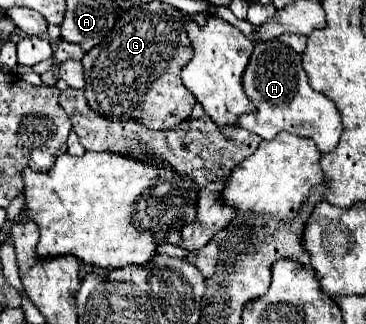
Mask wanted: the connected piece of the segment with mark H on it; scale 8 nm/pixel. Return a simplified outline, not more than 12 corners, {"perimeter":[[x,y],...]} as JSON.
{"perimeter":[[280,40],[254,46],[244,90],[258,110],[242,128],[286,130],[336,148],[334,102],[312,90],[300,54]]}

